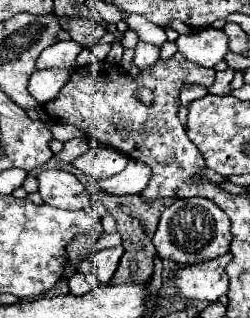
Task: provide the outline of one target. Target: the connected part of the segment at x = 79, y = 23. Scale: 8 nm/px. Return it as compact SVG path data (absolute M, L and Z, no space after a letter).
M65 18L61 20L61 26L63 30L69 30L71 32L71 38L83 46L95 46L99 42L99 38L105 34L105 30L89 20L89 18Z

